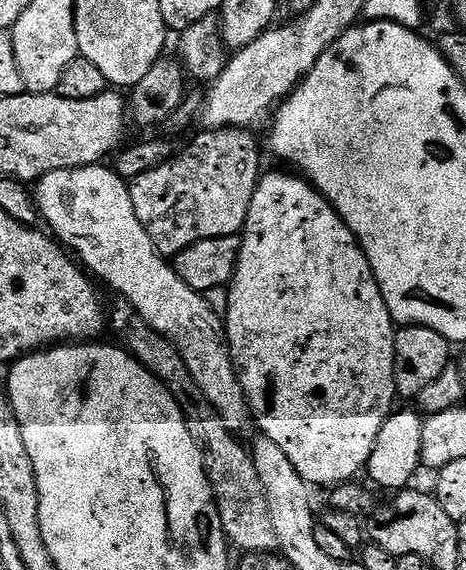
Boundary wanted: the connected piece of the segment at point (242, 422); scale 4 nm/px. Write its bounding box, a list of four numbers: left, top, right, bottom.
[33,164,249,432]

